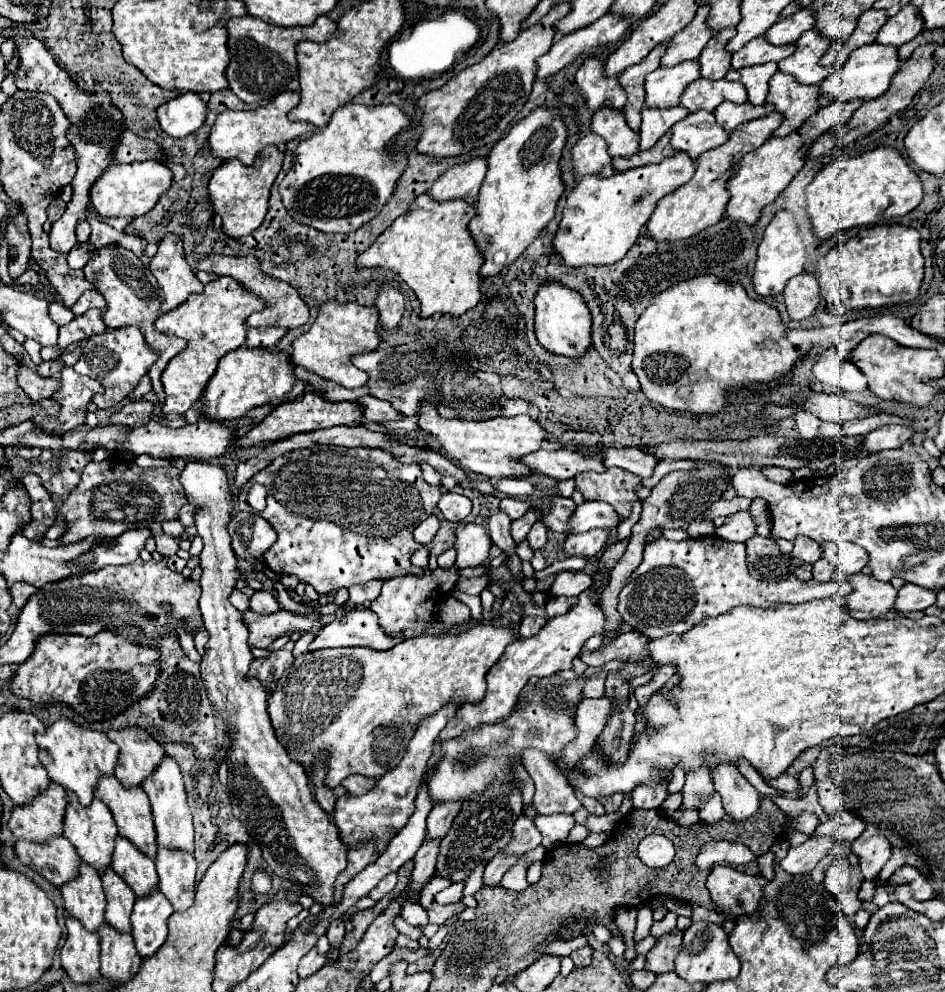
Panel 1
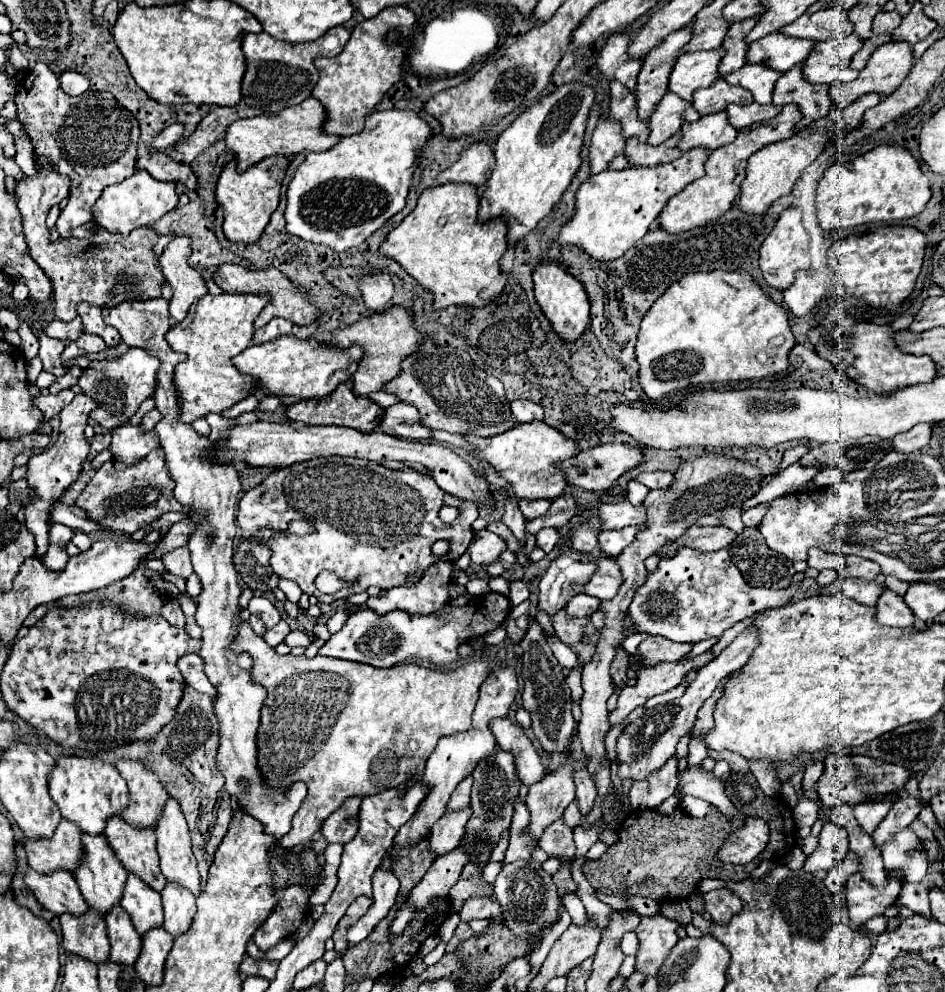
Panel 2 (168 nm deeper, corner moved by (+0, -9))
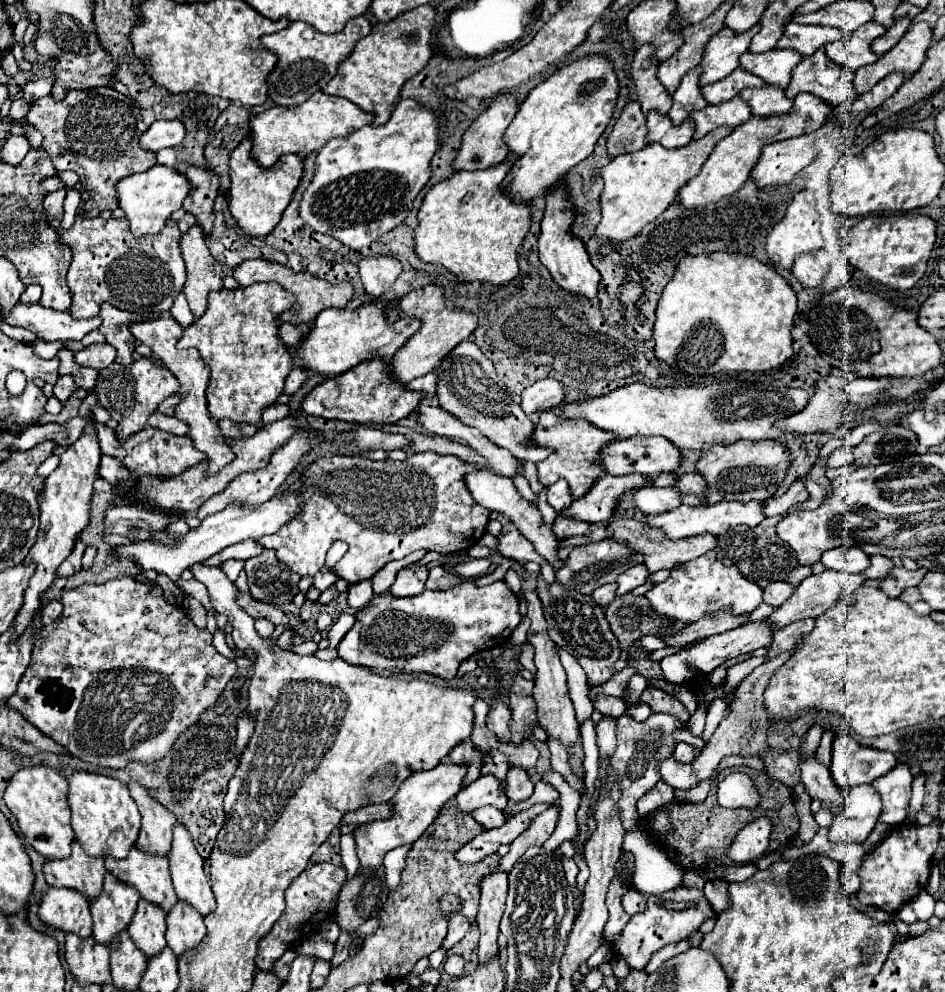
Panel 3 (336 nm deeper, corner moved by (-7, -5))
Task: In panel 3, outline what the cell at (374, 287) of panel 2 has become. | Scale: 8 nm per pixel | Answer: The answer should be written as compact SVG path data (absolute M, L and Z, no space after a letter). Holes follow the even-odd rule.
M395 257L361 259L357 265L359 265L359 275L365 285L365 291L371 297L381 297L401 273L401 263Z

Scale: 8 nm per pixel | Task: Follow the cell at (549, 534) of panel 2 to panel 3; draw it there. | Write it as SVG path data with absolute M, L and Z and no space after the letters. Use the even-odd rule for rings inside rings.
M557 515L553 529L555 529L555 535L559 539L567 539L567 537L575 537L575 535L587 535L589 523L587 521L575 521L575 519L565 517L565 515Z

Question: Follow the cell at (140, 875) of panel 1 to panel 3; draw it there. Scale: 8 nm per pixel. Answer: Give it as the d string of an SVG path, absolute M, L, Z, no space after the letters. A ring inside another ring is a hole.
M141 899L137 913L129 925L129 935L139 951L145 953L147 959L159 955L165 949L165 913L157 905Z

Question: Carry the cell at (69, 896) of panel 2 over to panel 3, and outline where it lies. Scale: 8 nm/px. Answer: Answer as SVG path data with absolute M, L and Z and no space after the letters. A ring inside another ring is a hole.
M51 887L39 907L39 919L49 929L59 929L63 933L75 933L81 939L91 935L91 911L87 899L65 887Z

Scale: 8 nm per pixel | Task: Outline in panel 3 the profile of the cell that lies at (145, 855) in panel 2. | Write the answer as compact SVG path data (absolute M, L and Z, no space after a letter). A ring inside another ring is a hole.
M133 847L129 857L123 861L107 857L105 869L121 883L129 883L131 887L135 887L141 899L159 905L165 913L169 913L177 903L177 895L171 887L169 861L165 857L149 855Z

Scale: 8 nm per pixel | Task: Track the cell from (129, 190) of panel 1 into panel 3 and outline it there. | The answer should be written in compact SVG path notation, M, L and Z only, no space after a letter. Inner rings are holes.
M153 165L149 171L135 173L117 185L119 191L119 207L127 213L131 233L135 237L143 237L147 233L159 233L165 225L165 221L171 217L173 211L183 207L185 197L193 191L193 185L187 181L185 175L179 171L165 167L165 165Z

